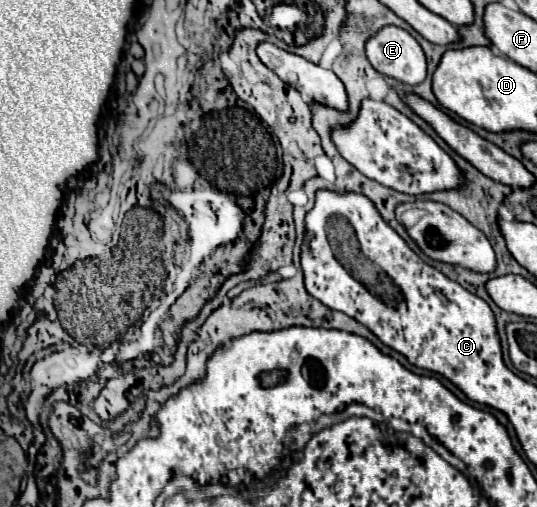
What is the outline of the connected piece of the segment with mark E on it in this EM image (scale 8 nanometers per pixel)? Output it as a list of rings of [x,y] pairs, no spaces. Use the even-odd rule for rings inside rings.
[[[386,26],[366,44],[368,62],[384,76],[416,86],[426,78],[422,46],[402,28]]]

